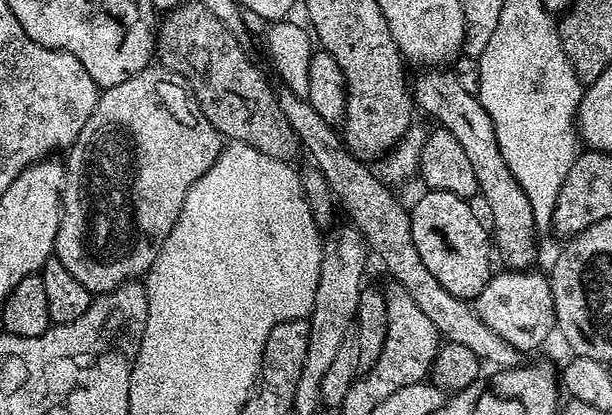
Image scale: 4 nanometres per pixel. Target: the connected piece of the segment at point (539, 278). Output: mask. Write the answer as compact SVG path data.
M501 271L491 276L489 283L480 291L476 308L480 319L496 333L500 339L512 343L512 347L529 351L538 349L555 332L554 300L550 290L550 279L545 272Z

